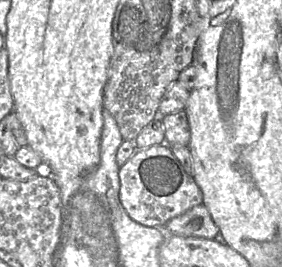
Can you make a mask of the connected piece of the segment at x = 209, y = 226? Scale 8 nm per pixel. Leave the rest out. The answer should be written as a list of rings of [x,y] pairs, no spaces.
[[[201,204],[170,219],[164,226],[167,234],[214,239],[219,229],[207,208]]]

